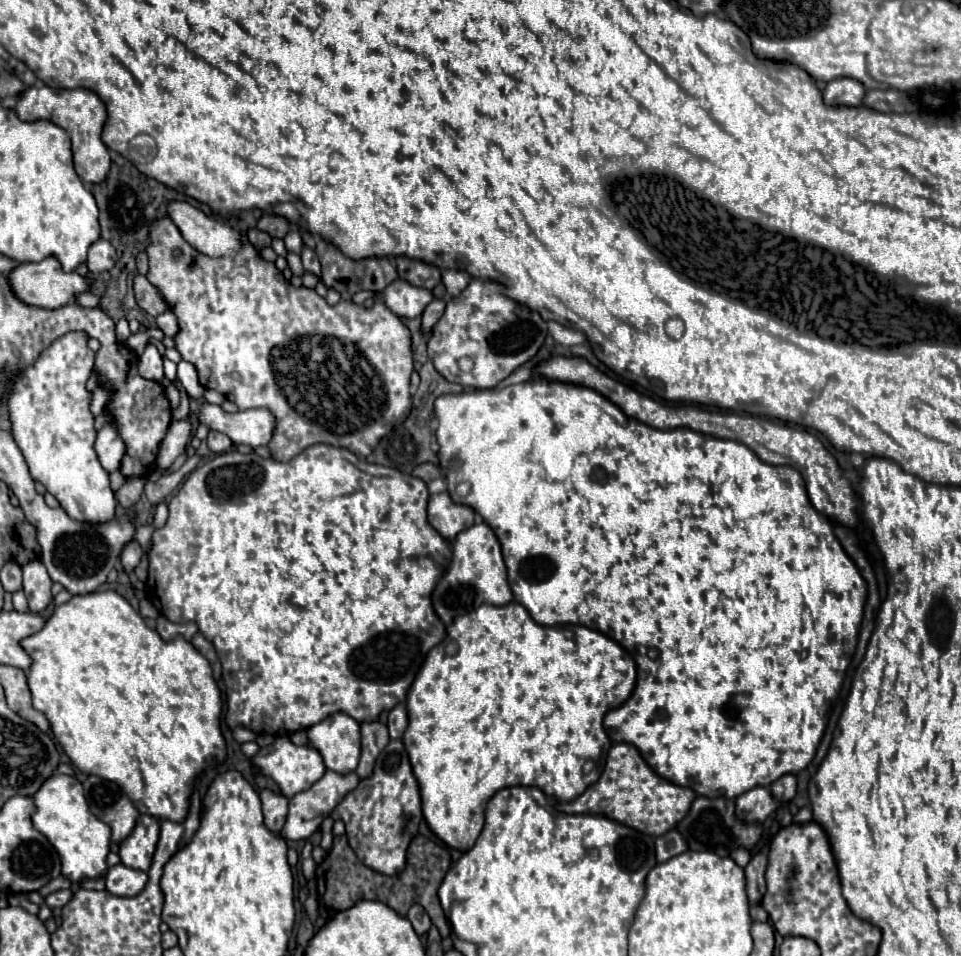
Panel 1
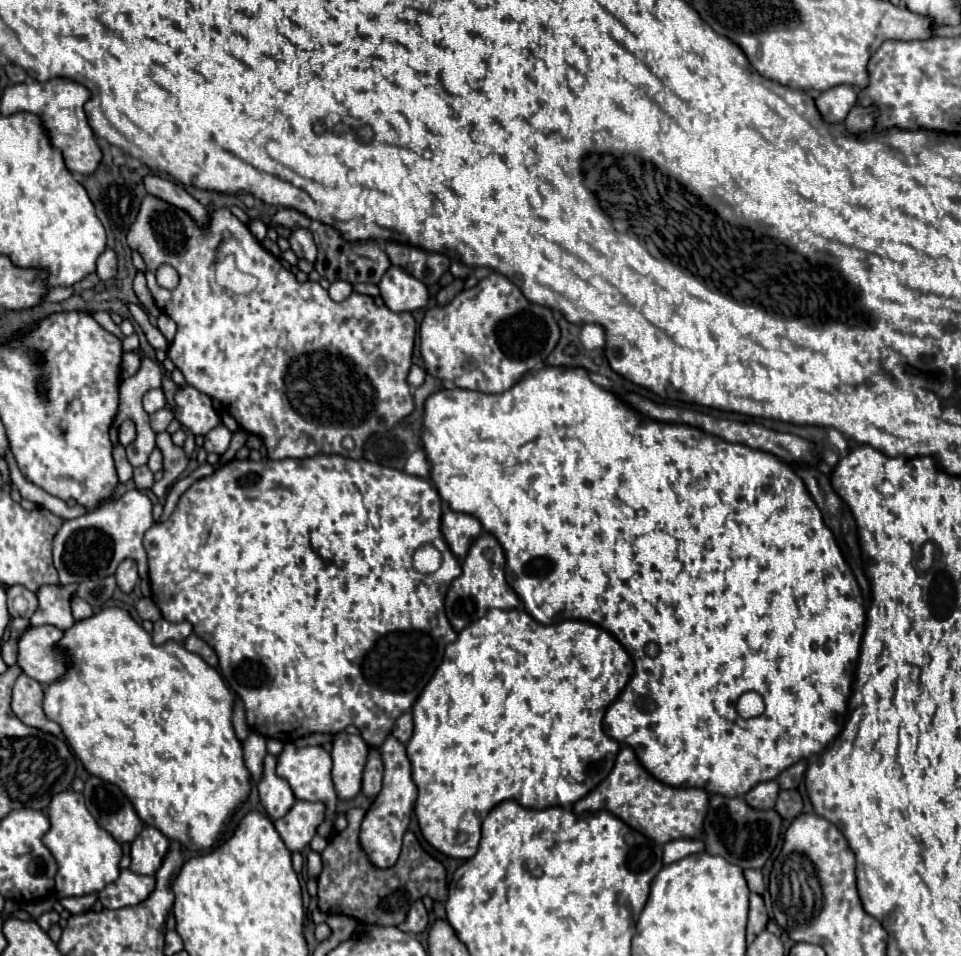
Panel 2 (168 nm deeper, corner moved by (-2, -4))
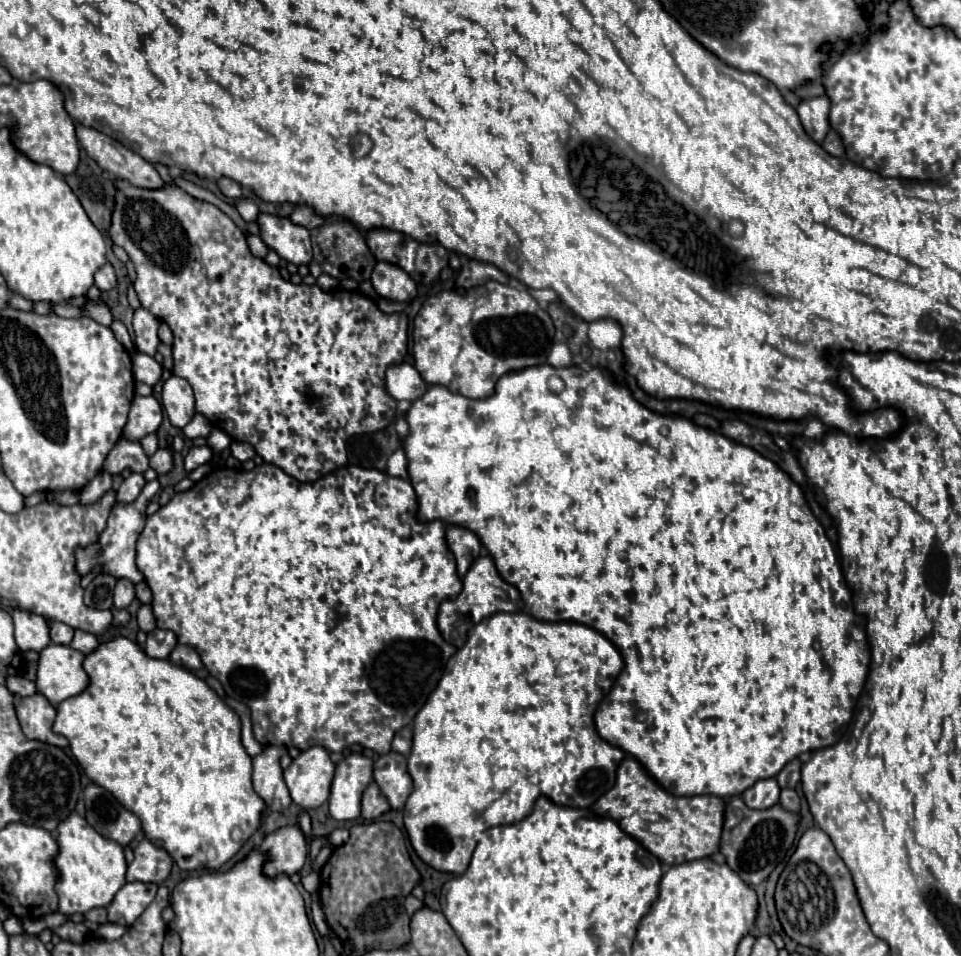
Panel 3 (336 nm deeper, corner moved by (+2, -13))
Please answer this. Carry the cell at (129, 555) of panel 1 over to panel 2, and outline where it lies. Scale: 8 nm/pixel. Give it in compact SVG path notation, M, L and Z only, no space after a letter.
M123 560L123 562L119 564L117 572L115 572L115 578L117 578L117 584L119 584L121 592L129 594L129 592L131 592L131 590L135 588L137 580L139 580L139 576L137 576L137 566L135 566L135 562L133 562L133 560Z

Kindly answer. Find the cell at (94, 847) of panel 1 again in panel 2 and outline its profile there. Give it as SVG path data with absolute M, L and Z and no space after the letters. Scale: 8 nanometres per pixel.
M67 790L53 796L49 804L49 820L51 830L43 836L43 844L51 850L57 860L57 876L55 890L57 898L69 896L85 896L93 892L101 892L107 884L119 878L119 860L121 860L121 844L107 834L107 830L99 828L95 818L89 814L83 794Z

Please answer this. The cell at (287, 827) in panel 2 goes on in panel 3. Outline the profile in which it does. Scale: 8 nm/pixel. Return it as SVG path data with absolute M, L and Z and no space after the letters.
M285 825L263 839L261 851L269 853L269 861L265 863L267 875L293 875L301 871L307 859L307 841L299 825Z

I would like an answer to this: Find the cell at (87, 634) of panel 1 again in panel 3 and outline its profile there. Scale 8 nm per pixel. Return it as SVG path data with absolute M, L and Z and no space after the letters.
M119 635L107 643L101 643L93 653L85 655L83 667L85 667L85 673L89 675L89 685L79 695L69 697L55 707L57 717L53 723L53 731L67 737L71 753L75 755L79 765L85 769L87 777L95 785L111 791L119 799L119 803L123 803L123 807L127 807L131 813L135 813L141 821L141 827L143 827L143 833L147 835L147 839L151 839L151 843L155 843L157 847L163 847L181 869L185 869L185 871L219 869L221 865L225 865L229 859L233 859L237 855L241 845L259 829L261 811L265 809L265 803L253 791L253 785L251 785L251 757L247 755L247 751L241 745L239 715L233 709L229 709L201 677L197 677L195 673L191 673L185 667L173 665L167 659L147 657L135 641L131 641L123 635Z

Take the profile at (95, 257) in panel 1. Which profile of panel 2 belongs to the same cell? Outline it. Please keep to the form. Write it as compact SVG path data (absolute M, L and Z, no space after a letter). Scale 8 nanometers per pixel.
M107 248L99 258L97 258L97 276L101 280L109 280L117 274L117 256L111 248Z

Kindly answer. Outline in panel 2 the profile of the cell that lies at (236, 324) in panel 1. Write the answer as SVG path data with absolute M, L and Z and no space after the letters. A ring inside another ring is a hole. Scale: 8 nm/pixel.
M147 194L139 206L139 214L135 218L135 222L131 224L131 230L127 232L127 244L131 250L137 250L141 254L141 258L145 260L145 276L147 276L147 286L155 298L155 304L161 308L161 312L165 312L167 316L171 316L177 324L177 334L175 340L171 342L169 348L169 358L173 360L173 364L183 372L187 384L191 384L193 388L197 388L199 392L207 394L209 398L221 402L227 412L239 422L241 428L245 428L245 432L255 434L263 440L263 446L267 448L267 456L275 458L275 460L283 460L283 458L311 458L315 454L339 454L345 458L353 458L353 460L361 460L363 458L363 442L375 434L375 432L387 432L391 430L399 420L403 420L405 416L409 416L413 412L413 396L411 396L411 388L407 384L407 374L411 368L411 354L413 354L413 342L415 342L415 332L417 332L417 324L413 320L411 312L403 312L403 314L395 314L391 310L387 310L387 306L377 306L373 302L371 296L365 294L357 294L353 292L347 300L343 302L333 302L327 294L327 290L319 284L319 282L297 282L297 278L285 270L281 266L281 262L269 254L259 240L251 234L251 230L237 218L233 216L227 208L217 206L217 208L209 208L209 220L205 226L199 226L185 210L179 210L177 206L171 206L167 202L163 202L161 198L155 198L151 194ZM225 256L235 256L235 264L241 272L247 272L251 276L257 276L259 284L253 292L249 294L235 294L227 288L221 288L215 282L215 266L221 262L221 258ZM161 264L171 264L177 272L179 272L179 286L175 290L165 290L157 284L155 280L155 272ZM377 358L385 358L387 368L381 372L377 370ZM351 436L355 442L353 450L345 450L343 448L343 438Z

